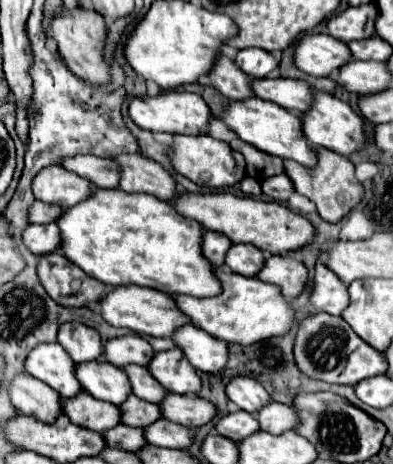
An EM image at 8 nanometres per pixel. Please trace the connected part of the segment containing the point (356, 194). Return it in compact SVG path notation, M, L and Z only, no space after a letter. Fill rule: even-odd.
M314 148L314 150L318 156L318 162L314 168L306 168L294 160L284 160L284 172L294 182L294 190L298 194L310 198L316 204L318 214L326 222L338 222L360 202L364 188L356 180L354 164L346 156L340 156L328 148Z

